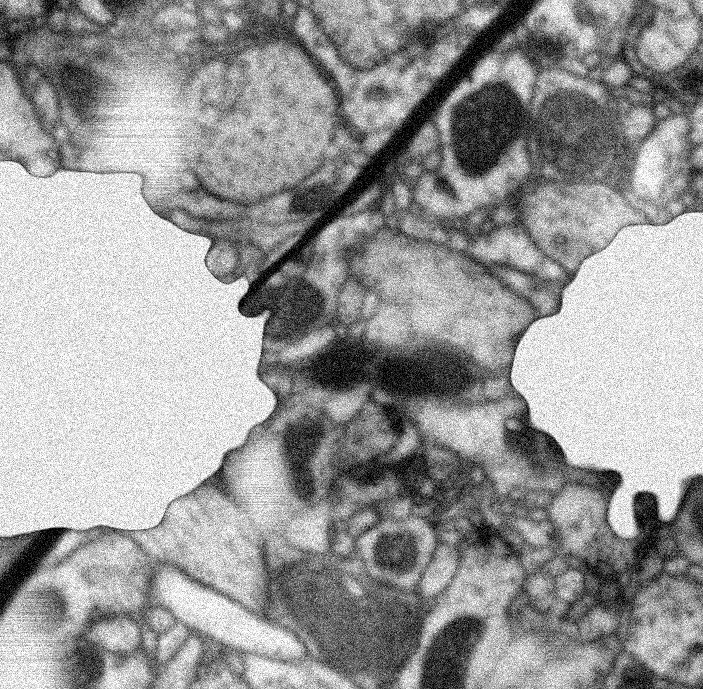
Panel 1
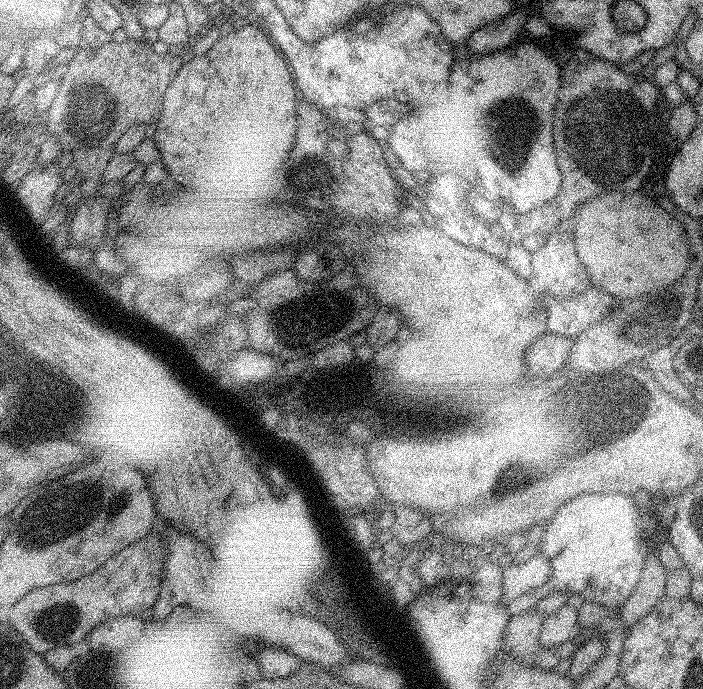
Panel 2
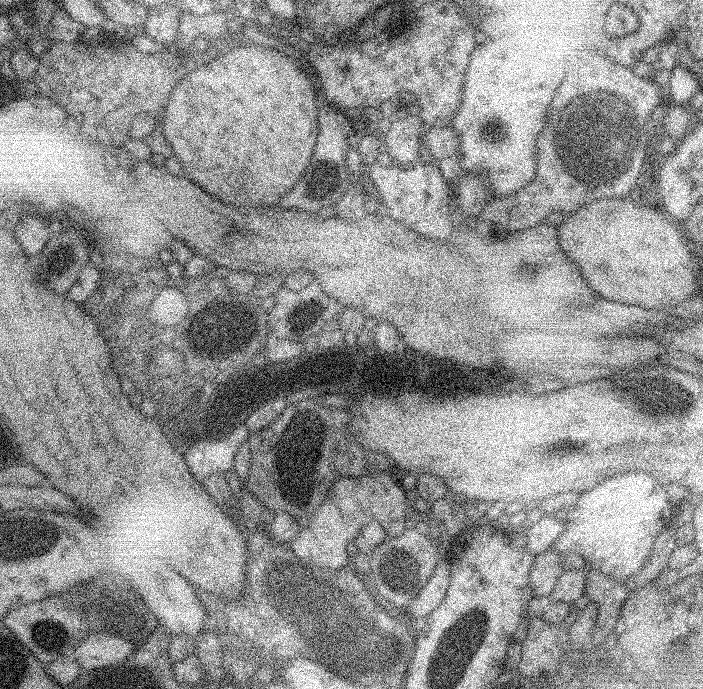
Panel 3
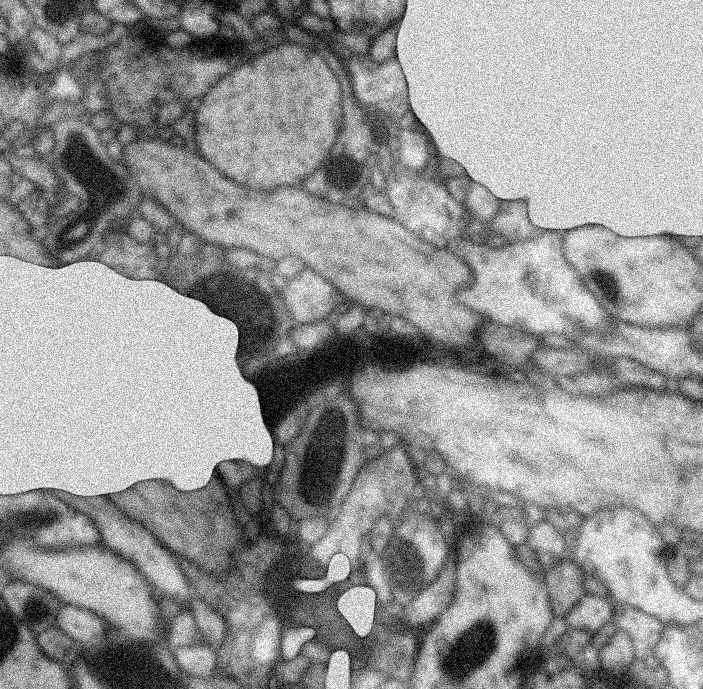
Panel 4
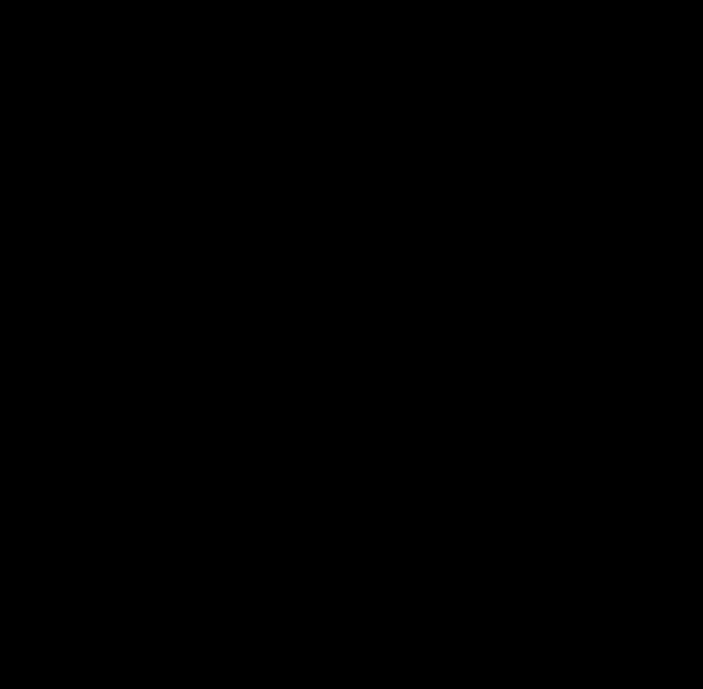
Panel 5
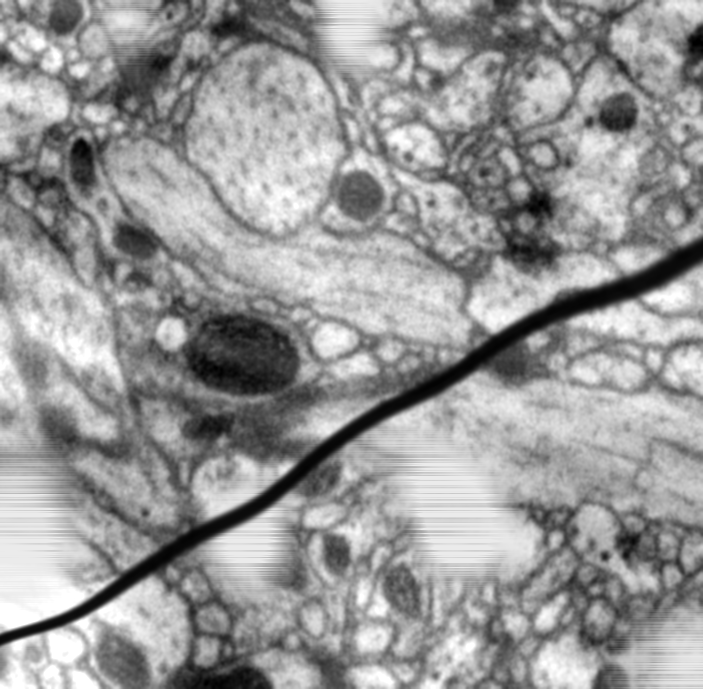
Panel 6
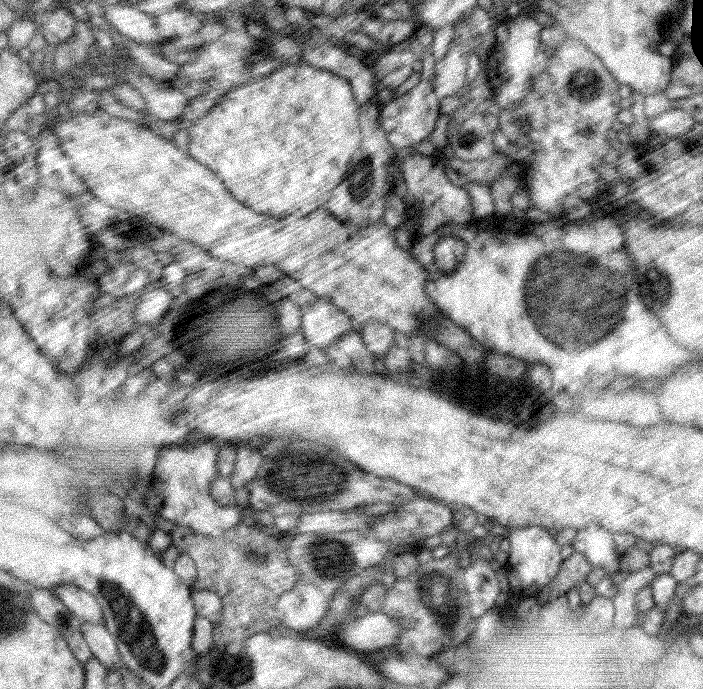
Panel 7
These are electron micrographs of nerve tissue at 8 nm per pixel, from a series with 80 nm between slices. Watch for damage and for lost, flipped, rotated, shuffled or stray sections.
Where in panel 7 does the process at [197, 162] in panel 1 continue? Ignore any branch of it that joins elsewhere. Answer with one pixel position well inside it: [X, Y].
[289, 141]

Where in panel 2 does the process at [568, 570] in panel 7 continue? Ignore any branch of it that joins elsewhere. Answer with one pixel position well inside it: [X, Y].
[521, 633]

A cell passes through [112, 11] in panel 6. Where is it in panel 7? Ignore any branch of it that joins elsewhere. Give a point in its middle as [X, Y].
[137, 27]

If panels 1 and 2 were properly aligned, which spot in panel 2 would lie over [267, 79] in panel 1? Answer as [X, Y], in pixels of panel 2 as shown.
[229, 64]

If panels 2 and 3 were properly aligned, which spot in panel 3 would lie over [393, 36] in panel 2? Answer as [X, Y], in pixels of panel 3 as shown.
[418, 28]

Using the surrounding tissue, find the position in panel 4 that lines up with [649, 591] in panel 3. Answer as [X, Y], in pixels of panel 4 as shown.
[677, 621]

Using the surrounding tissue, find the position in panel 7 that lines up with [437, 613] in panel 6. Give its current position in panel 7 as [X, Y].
[470, 603]

